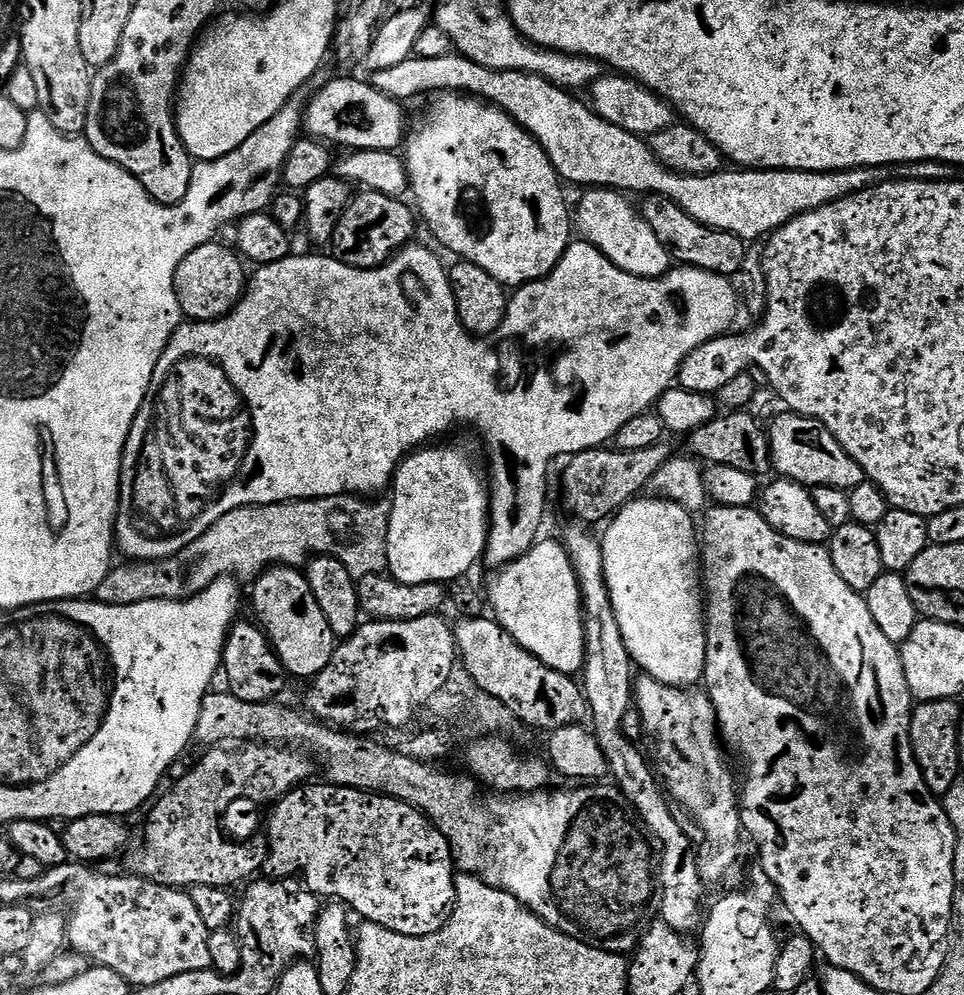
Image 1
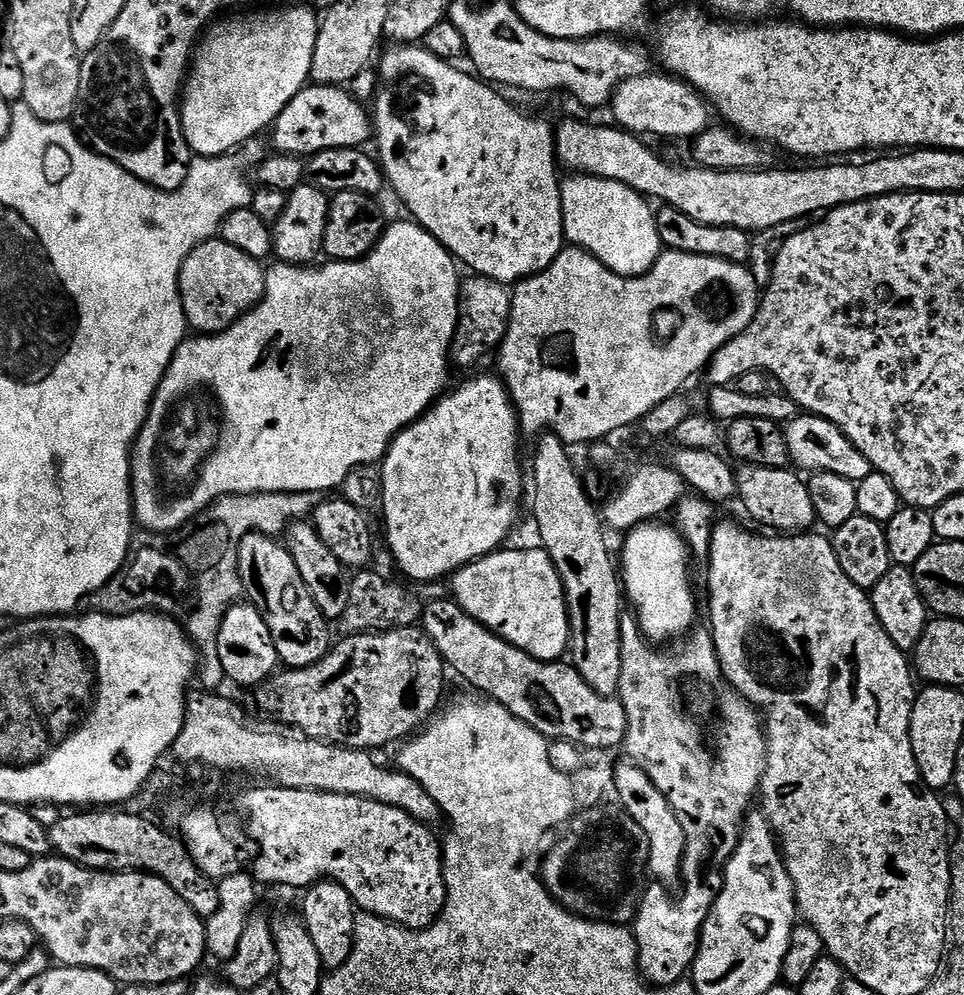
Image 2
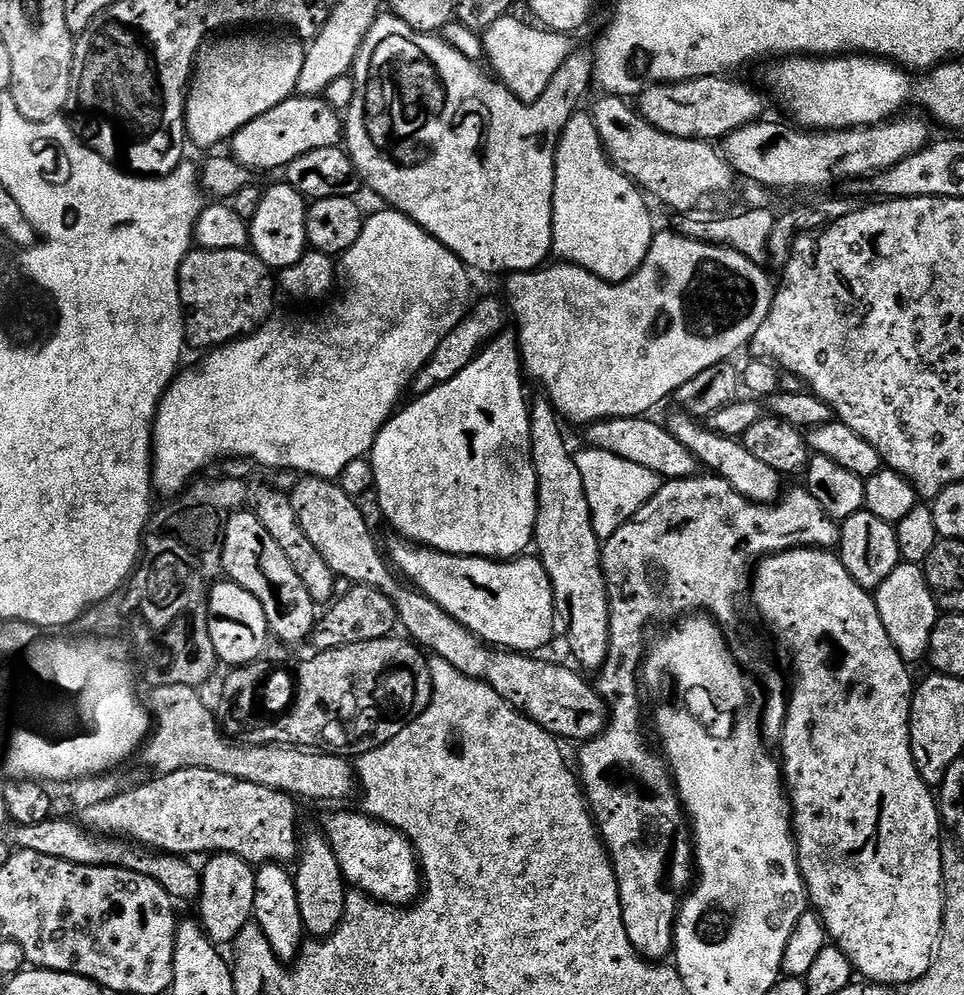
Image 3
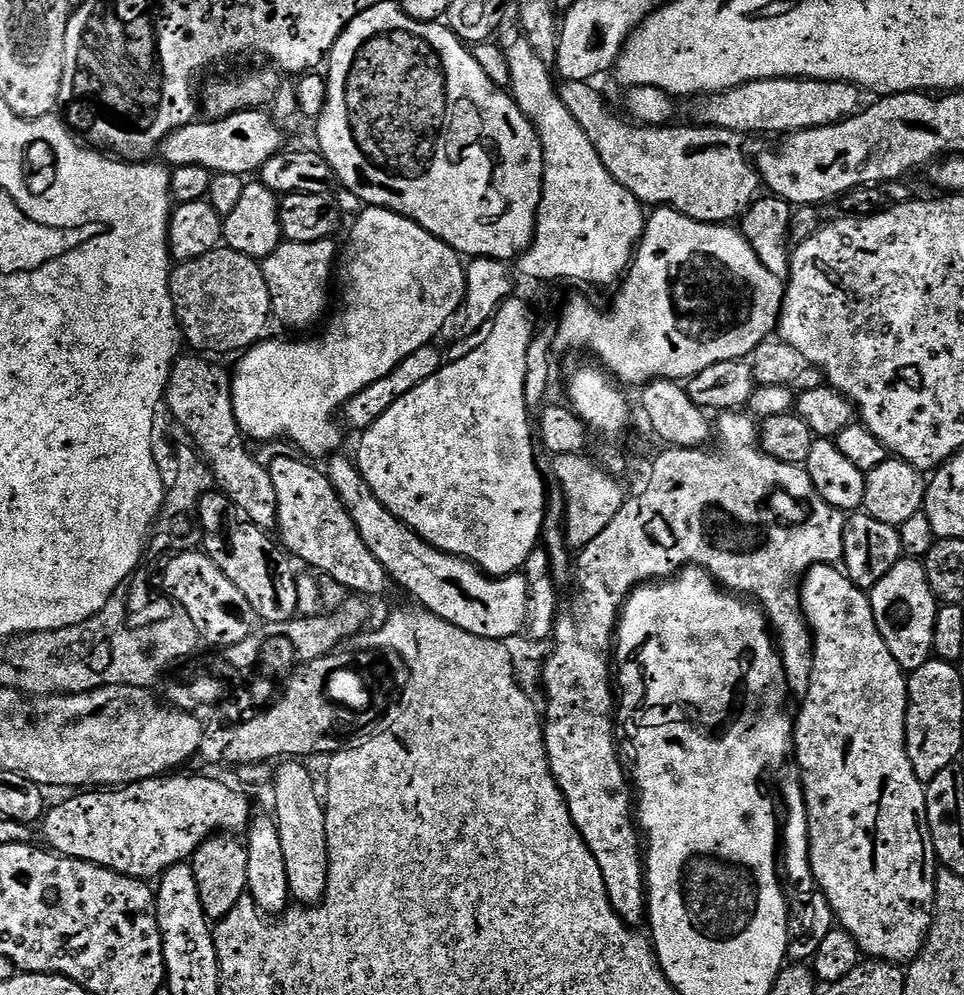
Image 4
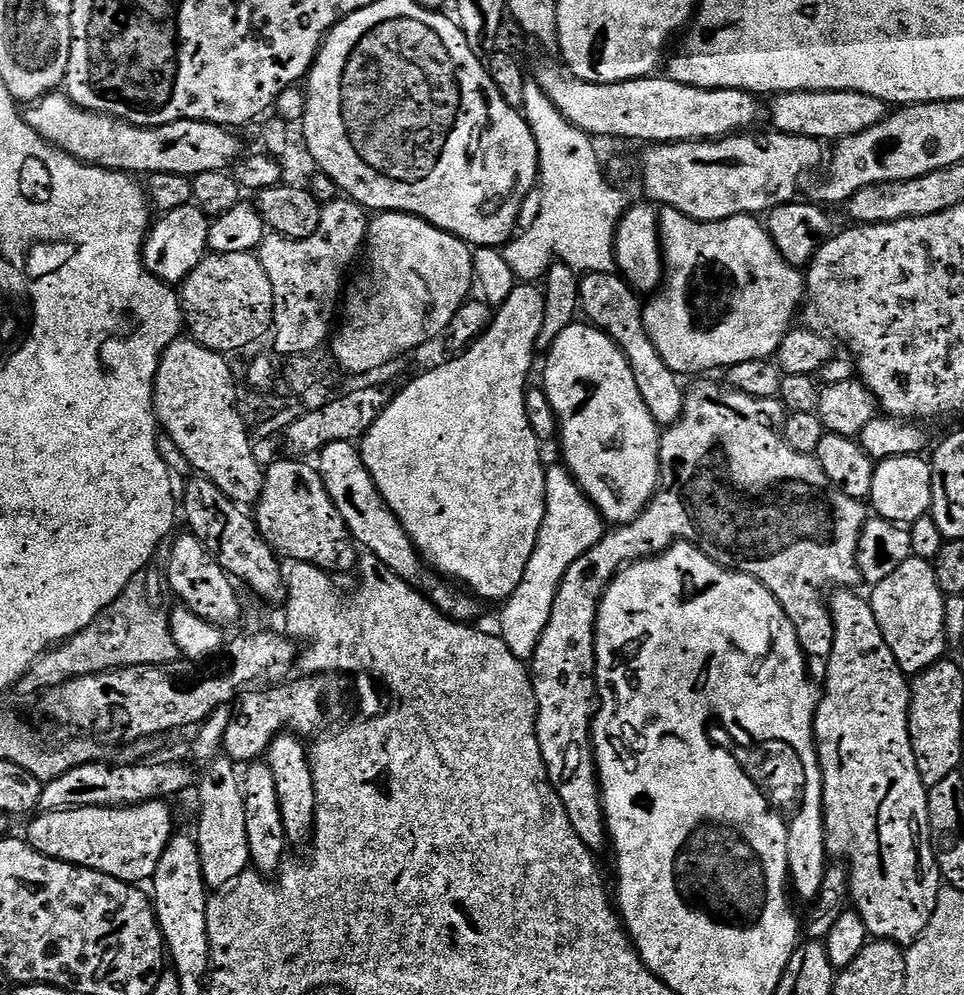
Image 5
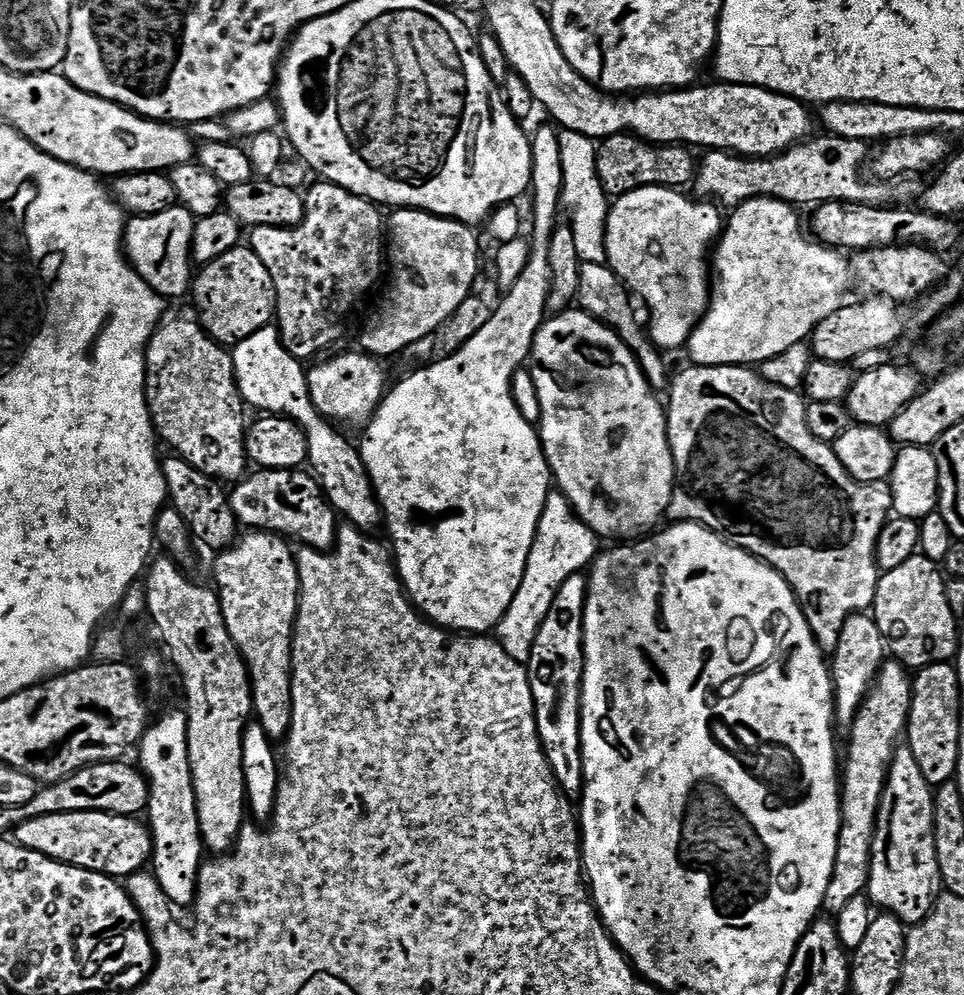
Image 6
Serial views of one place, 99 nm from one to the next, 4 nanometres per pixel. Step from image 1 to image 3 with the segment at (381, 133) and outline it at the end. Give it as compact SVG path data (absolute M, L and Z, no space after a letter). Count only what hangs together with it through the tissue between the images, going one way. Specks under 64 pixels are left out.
M293 95L291 98L283 100L278 106L274 106L274 110L266 110L266 114L262 114L258 118L254 118L254 122L246 122L246 126L242 126L242 130L238 130L230 141L232 147L231 155L243 164L249 170L257 170L268 172L271 168L287 169L296 159L302 158L304 155L310 154L312 151L322 150L323 147L335 148L340 144L340 128L342 132L342 120L338 117L337 109L324 98L317 96Z

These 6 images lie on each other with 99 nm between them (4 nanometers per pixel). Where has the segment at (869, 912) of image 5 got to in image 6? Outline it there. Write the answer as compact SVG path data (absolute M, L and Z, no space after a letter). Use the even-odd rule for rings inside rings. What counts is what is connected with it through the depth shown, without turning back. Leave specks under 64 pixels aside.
M857 614L848 619L838 638L834 659L830 671L836 690L836 720L848 726L856 719L857 712L869 695L870 685L879 677L880 670L886 663L885 639L871 615ZM906 746L897 747L876 819L866 895L877 909L880 907L908 926L919 924L932 913L941 887L938 854L934 850L935 813L933 785L922 778L912 751Z

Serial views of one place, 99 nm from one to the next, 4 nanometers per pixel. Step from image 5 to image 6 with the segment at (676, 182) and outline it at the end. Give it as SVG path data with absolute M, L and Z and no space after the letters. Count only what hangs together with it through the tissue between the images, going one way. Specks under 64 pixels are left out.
M831 134L818 136L805 140L803 144L795 144L779 156L749 158L730 152L709 151L705 155L708 157L699 161L696 170L695 195L709 202L719 202L725 209L728 207L728 210L735 209L737 204L745 204L747 200L755 200L758 196L768 196L772 200L781 200L793 206L815 206L831 200L888 206L896 202L892 200L919 197L922 184L916 178L908 178L903 182L864 180L860 167L863 164L865 167L870 156L869 145L865 141L847 140Z

